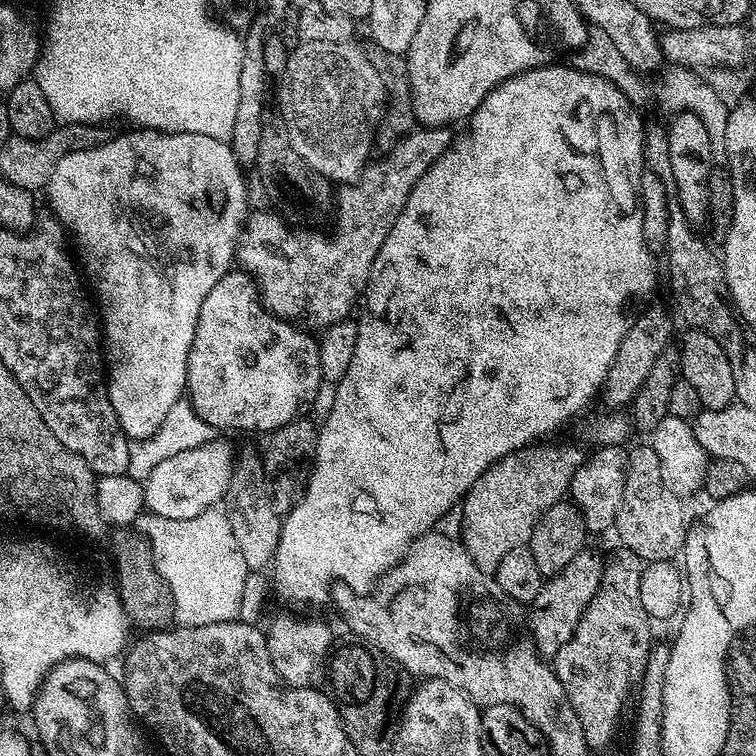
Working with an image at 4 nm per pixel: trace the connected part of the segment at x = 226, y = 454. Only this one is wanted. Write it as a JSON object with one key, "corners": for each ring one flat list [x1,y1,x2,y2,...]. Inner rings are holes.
{"corners":[[215,438,200,448,182,451,154,466,143,481,144,506,153,517,161,520,198,518,206,509,219,505,234,484,232,448,221,438]]}

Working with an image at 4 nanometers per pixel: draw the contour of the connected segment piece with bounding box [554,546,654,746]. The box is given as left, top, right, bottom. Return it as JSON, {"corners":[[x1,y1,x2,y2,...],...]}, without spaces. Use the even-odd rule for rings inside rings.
{"corners":[[620,546,617,549,612,557,604,560,600,588,589,602,570,642,566,642,554,657,558,682,562,682,562,690,578,714,584,737,592,746,611,742,620,724,628,691,635,680,636,683,643,681,649,667,648,655,652,652,654,624,642,607,645,561,628,548]]}

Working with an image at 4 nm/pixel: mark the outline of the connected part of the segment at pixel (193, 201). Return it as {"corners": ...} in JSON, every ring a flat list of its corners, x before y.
{"corners":[[128,130,128,131,132,131,132,132,128,132,128,133,126,133,126,134,125,134,125,136,116,136,116,135,113,135,113,136,112,136,112,137,111,137,111,138,110,138,110,139,109,139,109,140,108,140,108,141,106,141,106,143,105,143,105,144,98,144,98,145,96,145,96,146,94,146,94,147,93,147,93,148,92,148,92,149,82,149,82,150,78,150,78,151,77,151,77,152,70,152,70,153,66,153,66,155,65,155,65,156,64,156,64,157,62,157,62,158,61,158,61,160,60,160,60,161,59,161,59,162,58,162,58,164,57,164,57,165,56,165,56,167,55,167,55,169,54,169,54,172,53,172,53,173,52,173,52,174,51,174,51,176,50,176,50,180,49,180,49,182,48,182,48,185,47,185,47,187,46,187,46,195,47,195,47,194,48,194,48,204,49,204,49,206,50,206,50,207,52,207,52,212,51,212,51,215,52,215,52,216,53,216,53,217,55,217,55,219,57,219,57,220,59,220,59,222,60,222,60,227,61,227,61,228,63,228,63,229,64,229,64,231,65,231,65,233,67,233,67,235,68,235,68,236,69,236,69,237,70,237,70,240,71,240,71,243,72,243,72,240,73,240,73,242,74,242,74,243,76,243,76,248,77,248,77,250,78,250,78,251,80,251,80,260,81,260,81,261,80,261,80,260,79,260,79,263,80,263,80,264,81,264,81,265,82,265,82,268,83,268,83,264,82,264,82,263,84,263,84,268,85,268,85,269,84,269,84,268,83,268,83,271,84,271,84,272,85,272,85,273,86,273,86,276,87,276,87,272,86,272,86,271,88,271,88,276,89,276,89,278,90,278,90,279,92,279,92,288,93,288,93,290,94,290,94,291,96,291,96,296,97,296,97,297,96,297,96,296,95,296,95,299,96,299,96,300,97,300,97,301,98,301,98,304,99,304,99,300,98,300,98,299,100,299,100,304,101,304,101,306,102,306,102,307,104,307,104,316,103,316,103,312,102,312,102,344,103,344,103,347,104,347,104,348,105,348,105,349,106,349,106,368,107,368,107,372,106,372,106,383,107,383,107,386,108,386,108,397,109,397,109,398,110,398,110,402,111,402,111,403,112,403,112,405,113,405,113,406,114,406,114,414,118,414,118,422,119,422,119,423,120,423,120,421,122,421,122,420,152,420,152,424,159,424,159,425,160,425,160,426,162,426,162,422,163,422,163,419,164,419,164,418,166,418,166,416,167,416,167,415,168,415,168,413,169,413,169,411,170,411,170,408,171,408,171,407,172,407,172,406,174,406,174,404,175,404,175,403,176,403,176,402,178,402,178,401,179,401,179,400,180,400,180,399,182,399,182,397,183,397,183,396,184,396,184,395,185,395,185,392,186,392,186,389,187,389,187,386,188,386,188,355,189,355,189,354,190,354,190,346,191,346,191,345,192,345,192,343,193,343,193,342,194,342,194,330,195,330,195,329,196,329,196,327,197,327,197,326,198,326,198,313,200,313,200,311,202,311,202,302,206,302,206,294,210,294,210,290,214,290,214,286,215,286,215,285,216,285,216,284,217,284,217,283,218,283,218,281,220,281,220,280,221,280,221,279,222,279,222,278,223,278,223,276,224,276,224,275,225,275,225,274,226,274,226,273,228,273,228,272,229,272,229,270,230,270,230,269,231,269,231,268,232,268,232,267,233,267,233,264,234,264,234,261,235,261,235,258,236,258,236,239,237,239,237,238,239,238,239,236,240,236,240,234,241,234,241,231,242,231,242,229,243,229,243,228,244,228,244,227,245,227,245,224,246,224,246,221,247,221,247,219,248,219,248,217,249,217,249,215,250,215,250,207,249,207,249,208,248,208,248,188,247,188,247,186,246,186,246,185,244,185,244,176,243,176,243,174,242,174,242,173,244,173,244,172,243,172,243,171,242,171,242,167,241,167,241,165,240,165,240,163,239,163,239,161,237,161,237,160,236,160,236,158,235,158,235,154,233,154,233,152,232,152,232,145,230,145,230,144,229,144,229,143,228,143,228,142,225,142,225,141,223,141,223,140,215,140,215,139,214,139,214,138,210,138,210,137,209,137,209,136,207,136,207,135,206,135,206,134,190,134,190,133,189,133,189,132,158,132,158,131,155,131,155,130]]}

